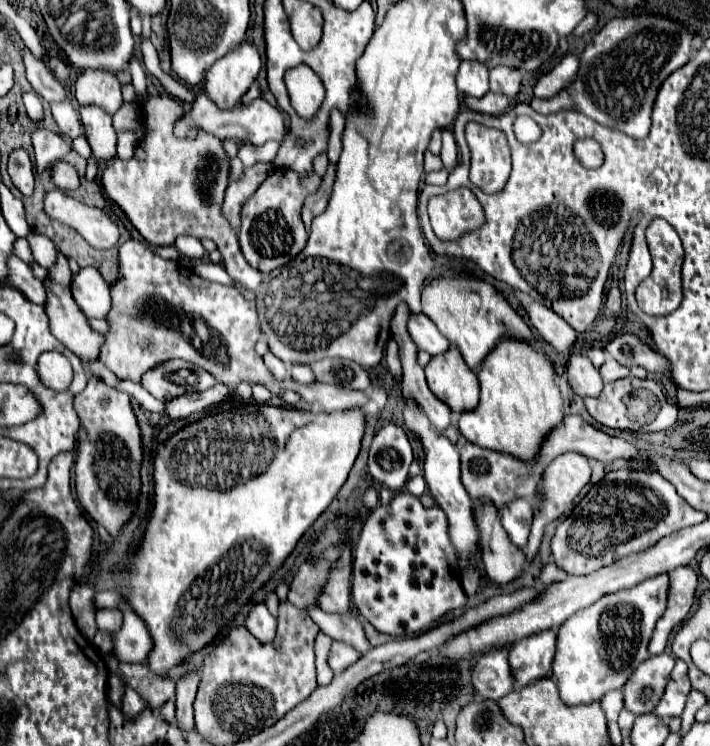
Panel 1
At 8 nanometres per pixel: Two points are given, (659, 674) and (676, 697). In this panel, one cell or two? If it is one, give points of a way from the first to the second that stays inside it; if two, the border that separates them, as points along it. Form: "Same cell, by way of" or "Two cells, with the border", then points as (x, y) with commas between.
Two cells, with the border (654, 712), (656, 705), (664, 696), (666, 685), (671, 679), (677, 659)

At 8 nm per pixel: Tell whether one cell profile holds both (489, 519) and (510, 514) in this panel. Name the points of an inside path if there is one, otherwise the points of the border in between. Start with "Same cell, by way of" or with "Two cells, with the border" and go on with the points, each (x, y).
Two cells, with the border (499, 510), (502, 527), (504, 528), (504, 531), (508, 534), (510, 541), (516, 547), (519, 547), (521, 550), (524, 551)

